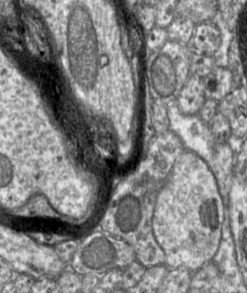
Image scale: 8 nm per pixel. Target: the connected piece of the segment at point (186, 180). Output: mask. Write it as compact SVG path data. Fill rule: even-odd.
M185 150L159 191L152 216L152 231L164 252L164 265L168 269L185 268L196 272L212 261L221 241L225 218L226 205L214 173L200 156Z

